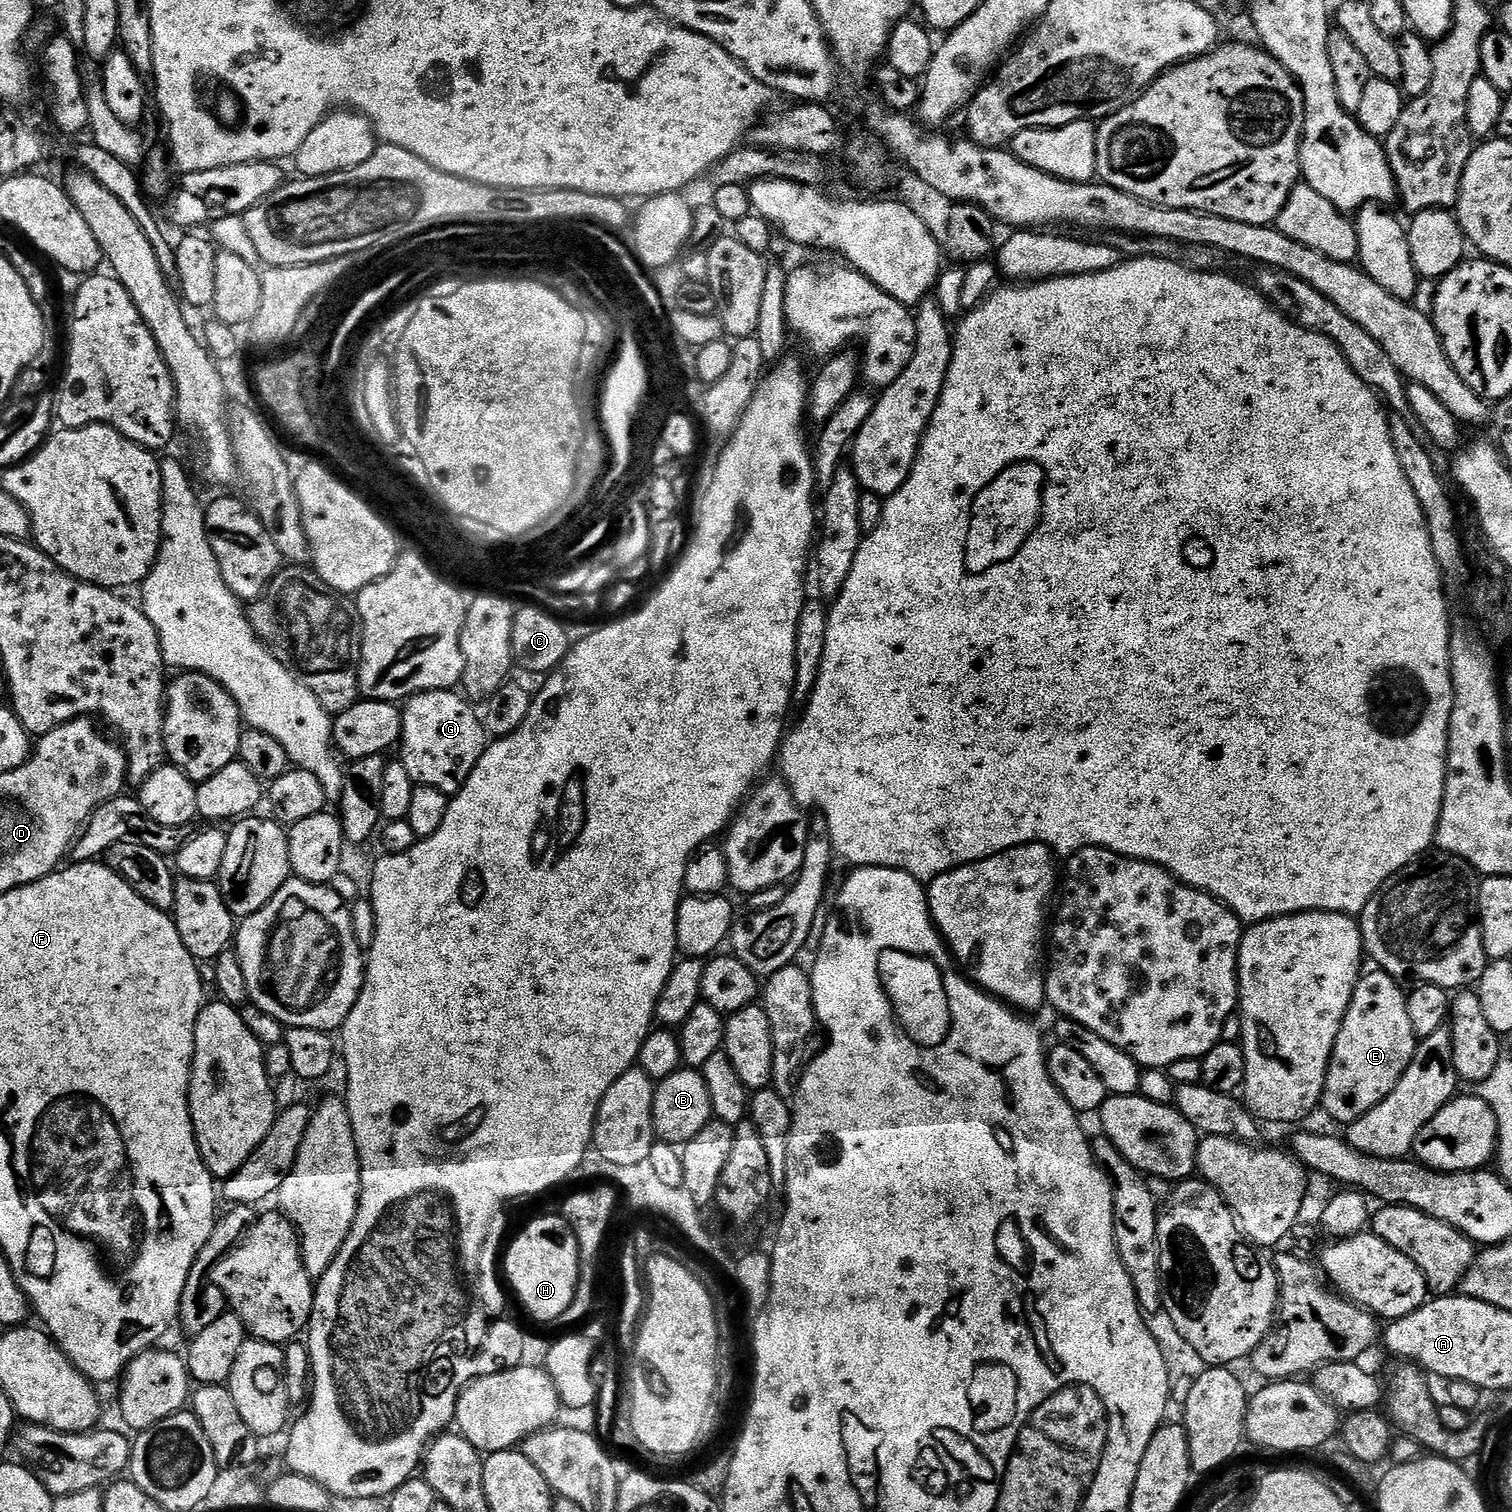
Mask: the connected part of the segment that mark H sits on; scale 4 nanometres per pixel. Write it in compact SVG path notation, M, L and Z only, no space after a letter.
M563 1215L540 1216L532 1220L516 1237L507 1245L508 1253L504 1256L504 1272L508 1275L508 1284L516 1291L520 1304L536 1320L551 1325L574 1302L574 1294L580 1285L580 1251L578 1250L578 1238L572 1233Z

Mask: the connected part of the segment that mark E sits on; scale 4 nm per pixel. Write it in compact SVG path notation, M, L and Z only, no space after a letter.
M1383 970L1372 971L1376 972L1365 971L1356 983L1328 1063L1322 1108L1341 1126L1353 1124L1374 1110L1398 1086L1398 1078L1416 1053L1418 1041L1406 1014L1408 998L1405 989L1400 989L1401 981Z

